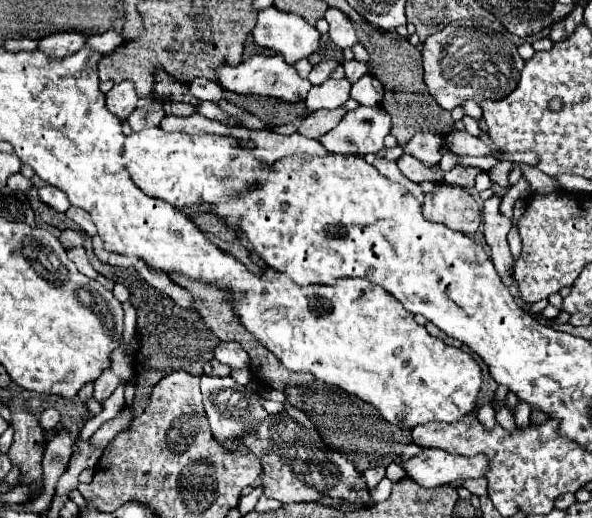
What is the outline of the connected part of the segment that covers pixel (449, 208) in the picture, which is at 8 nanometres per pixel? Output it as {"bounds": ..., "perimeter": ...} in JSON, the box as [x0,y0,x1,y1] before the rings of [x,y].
{"bounds":[423,183,481,235],"perimeter":[[[437,183],[435,191],[425,195],[423,215],[427,221],[443,223],[465,235],[475,233],[481,225],[481,209],[475,197],[465,189],[447,187],[443,183]]]}

